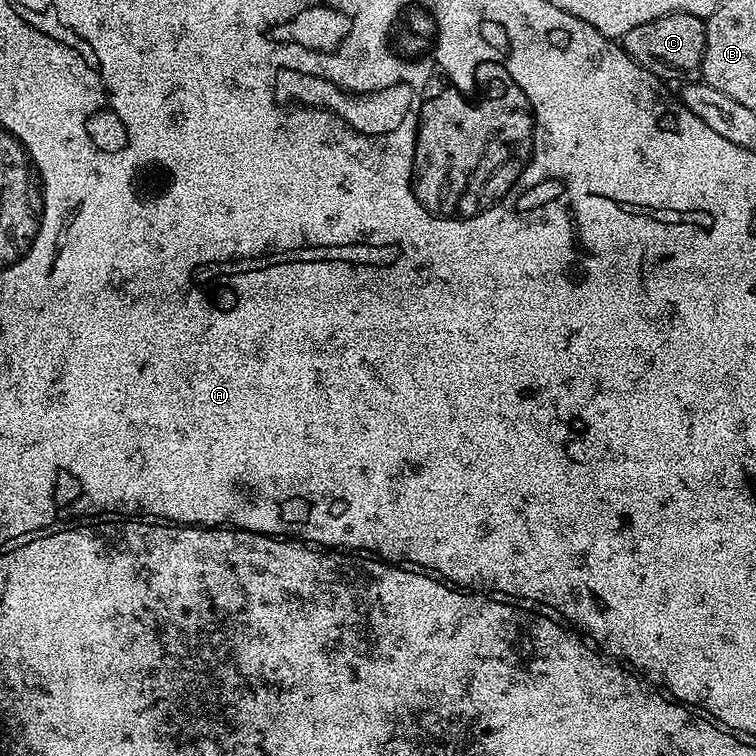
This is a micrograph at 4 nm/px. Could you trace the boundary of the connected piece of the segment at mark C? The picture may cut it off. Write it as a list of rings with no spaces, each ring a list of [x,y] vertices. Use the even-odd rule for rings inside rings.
[[[668,12],[650,22],[642,22],[642,26],[634,26],[634,30],[623,36],[622,47],[631,60],[638,62],[638,66],[642,66],[659,80],[692,82],[700,76],[706,46],[704,25],[705,21],[694,14]]]

